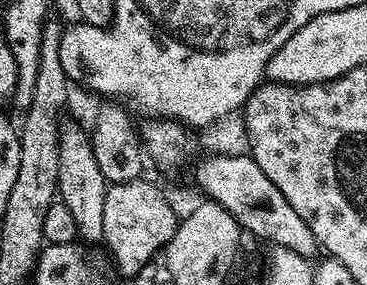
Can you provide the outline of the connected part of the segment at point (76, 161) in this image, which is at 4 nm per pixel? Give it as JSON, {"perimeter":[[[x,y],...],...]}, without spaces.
{"perimeter":[[[70,121],[64,122],[59,129],[57,181],[59,182],[58,198],[65,205],[65,209],[69,209],[69,213],[72,214],[73,221],[77,224],[79,239],[84,244],[102,244],[105,229],[105,197],[109,184],[98,168],[90,134],[86,130],[83,132],[77,124]]]}

